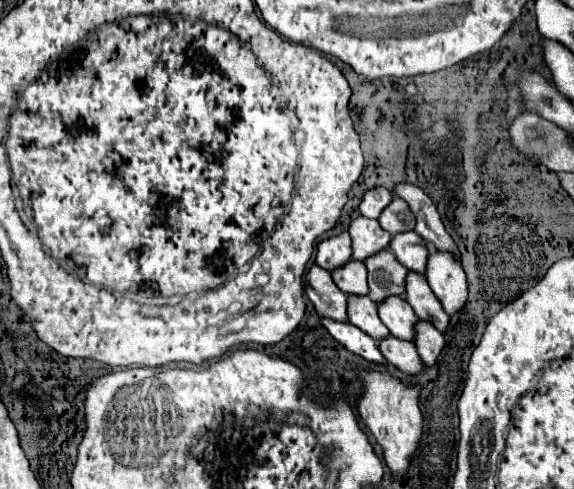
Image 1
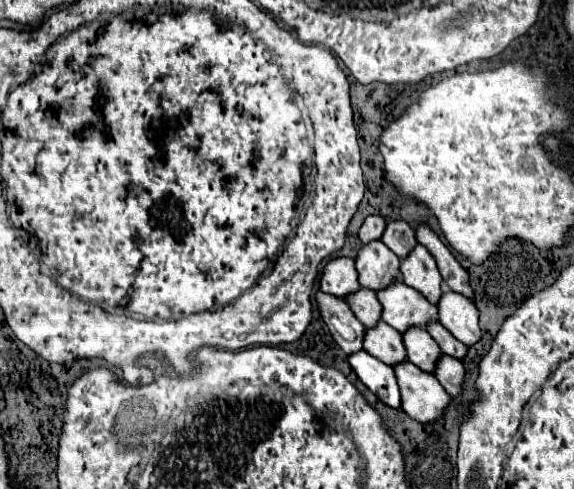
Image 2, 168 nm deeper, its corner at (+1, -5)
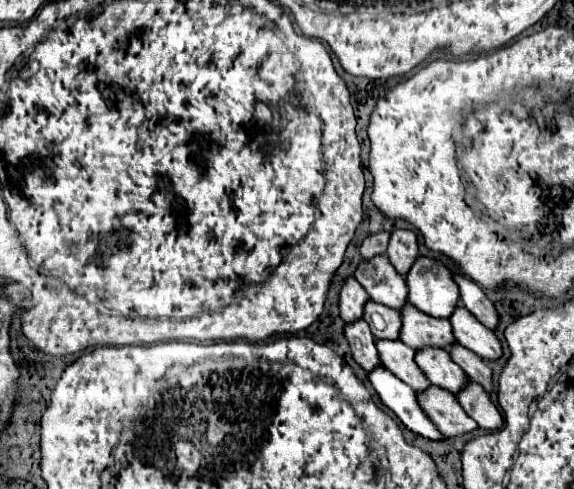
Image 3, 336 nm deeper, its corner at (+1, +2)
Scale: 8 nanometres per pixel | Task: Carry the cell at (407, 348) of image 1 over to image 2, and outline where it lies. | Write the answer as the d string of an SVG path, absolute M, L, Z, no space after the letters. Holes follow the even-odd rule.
M401 363L395 367L395 375L401 387L403 411L413 421L427 425L443 419L451 397L435 375L427 375L411 363Z

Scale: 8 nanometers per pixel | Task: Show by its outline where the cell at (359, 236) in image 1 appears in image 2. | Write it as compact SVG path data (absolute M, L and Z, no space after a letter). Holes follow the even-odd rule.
M383 241L361 247L355 263L357 263L361 287L371 291L387 289L399 277L401 259L395 253L391 253Z

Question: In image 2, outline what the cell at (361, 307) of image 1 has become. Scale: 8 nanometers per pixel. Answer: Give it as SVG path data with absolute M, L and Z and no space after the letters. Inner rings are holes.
M379 323L379 327L375 327L375 331L367 331L363 349L369 355L373 355L375 359L379 359L391 367L407 361L407 351L405 351L401 335L395 333L393 327L387 327L387 323Z

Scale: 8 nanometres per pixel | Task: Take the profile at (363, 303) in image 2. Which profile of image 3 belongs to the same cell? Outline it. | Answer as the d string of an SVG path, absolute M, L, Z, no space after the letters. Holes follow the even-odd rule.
M369 300L365 304L363 318L371 326L375 338L399 338L401 314L393 308L383 308L383 304L375 304L373 300Z

